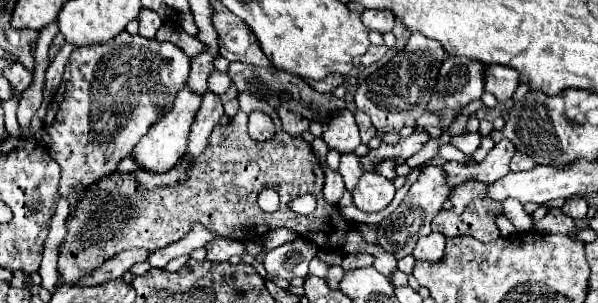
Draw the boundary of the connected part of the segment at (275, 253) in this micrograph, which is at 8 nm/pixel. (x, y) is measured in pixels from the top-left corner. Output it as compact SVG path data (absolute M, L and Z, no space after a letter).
M294 239L268 251L264 267L268 271L268 277L278 275L284 279L292 279L292 277L304 279L308 275L308 265L316 253L318 247L314 243L304 239Z

